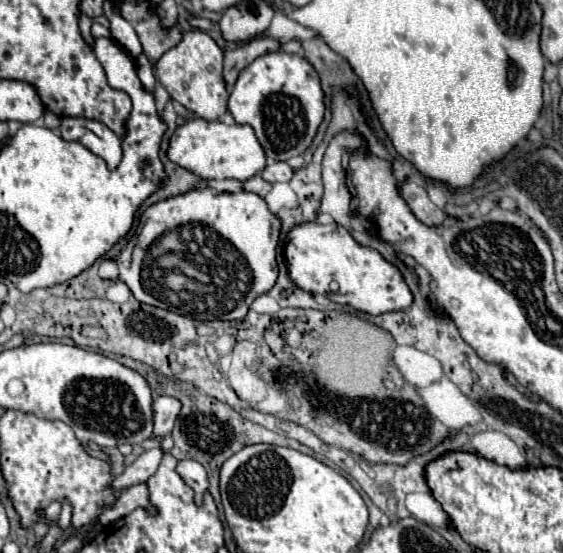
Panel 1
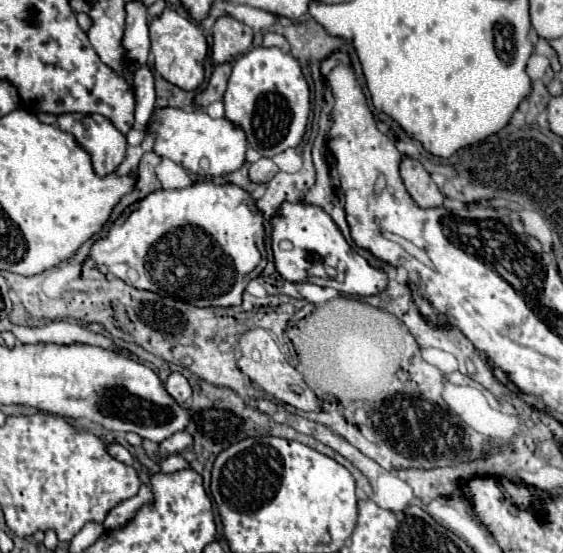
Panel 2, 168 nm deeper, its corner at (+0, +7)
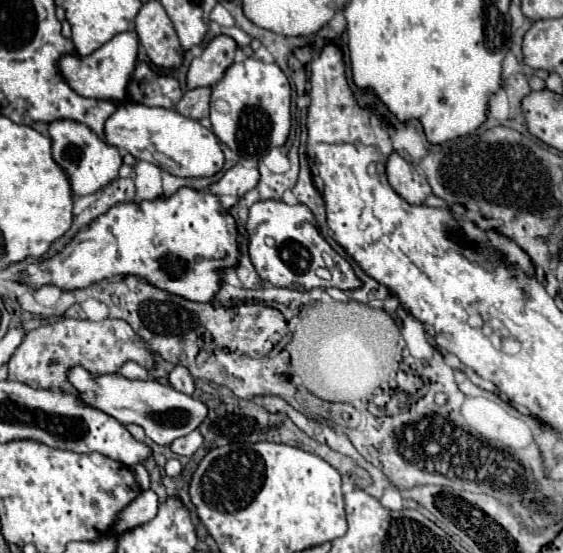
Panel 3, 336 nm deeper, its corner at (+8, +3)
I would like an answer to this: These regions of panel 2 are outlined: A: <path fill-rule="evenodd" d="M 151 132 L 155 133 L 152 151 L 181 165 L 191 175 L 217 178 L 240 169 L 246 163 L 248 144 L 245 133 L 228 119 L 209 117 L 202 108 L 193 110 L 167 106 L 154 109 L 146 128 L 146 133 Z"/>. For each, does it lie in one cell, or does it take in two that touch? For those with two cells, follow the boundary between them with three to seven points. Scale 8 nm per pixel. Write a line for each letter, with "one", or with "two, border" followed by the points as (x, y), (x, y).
A: one

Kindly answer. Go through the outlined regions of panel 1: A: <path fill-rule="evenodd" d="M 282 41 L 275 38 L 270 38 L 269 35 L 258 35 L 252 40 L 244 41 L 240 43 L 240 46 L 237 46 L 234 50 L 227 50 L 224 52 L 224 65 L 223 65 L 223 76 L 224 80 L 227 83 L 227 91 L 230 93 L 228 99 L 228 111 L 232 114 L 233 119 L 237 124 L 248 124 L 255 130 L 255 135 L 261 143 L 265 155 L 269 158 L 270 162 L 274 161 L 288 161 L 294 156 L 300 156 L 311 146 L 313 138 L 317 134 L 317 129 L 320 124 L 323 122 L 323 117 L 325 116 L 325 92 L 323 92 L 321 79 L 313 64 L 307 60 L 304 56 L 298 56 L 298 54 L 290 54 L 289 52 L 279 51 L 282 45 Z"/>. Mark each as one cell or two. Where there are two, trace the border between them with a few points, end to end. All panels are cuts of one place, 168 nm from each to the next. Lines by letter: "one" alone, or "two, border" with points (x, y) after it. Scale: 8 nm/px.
A: two, border (278, 51), (269, 51), (255, 57), (238, 74), (230, 93)

